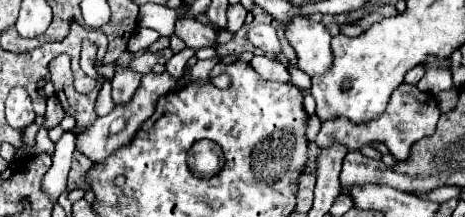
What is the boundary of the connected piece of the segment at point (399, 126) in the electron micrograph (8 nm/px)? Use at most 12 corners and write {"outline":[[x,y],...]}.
{"outline":[[401,83],[381,117],[323,121],[319,147],[381,141],[395,161],[435,133],[433,95]]}

